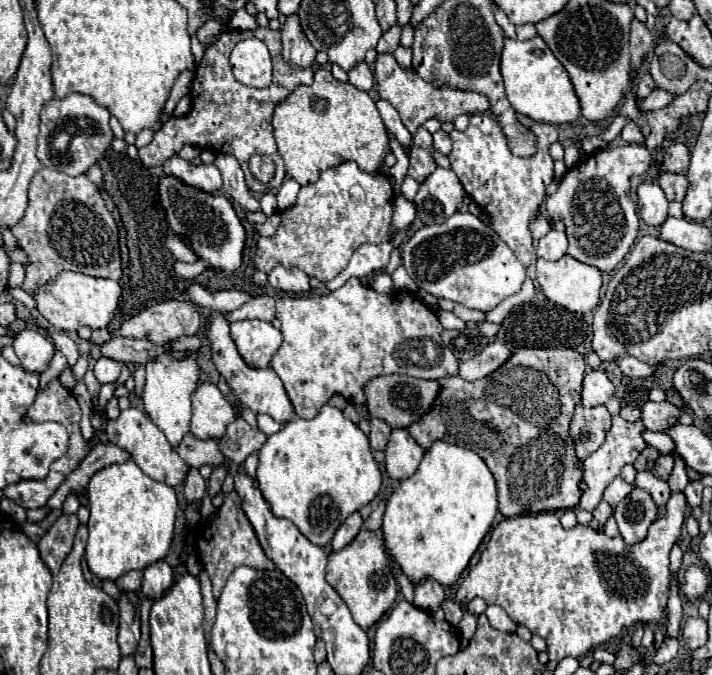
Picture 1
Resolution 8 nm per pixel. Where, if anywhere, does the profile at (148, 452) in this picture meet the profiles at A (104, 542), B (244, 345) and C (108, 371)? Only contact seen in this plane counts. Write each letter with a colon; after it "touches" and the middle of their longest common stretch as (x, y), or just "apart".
A: touches (149, 476)
B: apart
C: apart

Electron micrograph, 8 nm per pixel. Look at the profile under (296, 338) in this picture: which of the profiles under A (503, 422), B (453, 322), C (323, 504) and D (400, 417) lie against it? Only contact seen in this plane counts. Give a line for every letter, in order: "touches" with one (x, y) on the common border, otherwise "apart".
A: touches (446, 376)
B: touches (439, 321)
C: touches (313, 417)
D: touches (392, 374)

